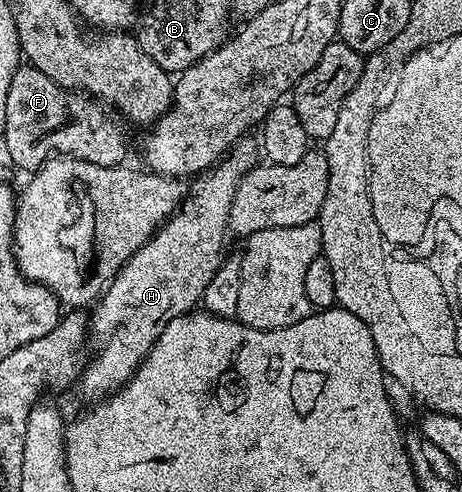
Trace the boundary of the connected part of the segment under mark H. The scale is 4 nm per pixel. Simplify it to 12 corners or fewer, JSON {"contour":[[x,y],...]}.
{"contour":[[242,137],[101,292],[79,388],[133,377],[227,256]]}

